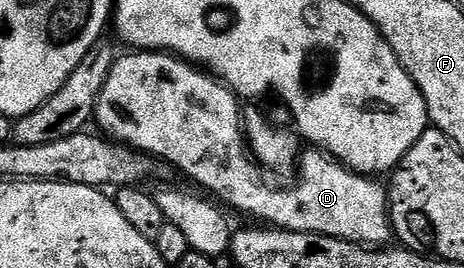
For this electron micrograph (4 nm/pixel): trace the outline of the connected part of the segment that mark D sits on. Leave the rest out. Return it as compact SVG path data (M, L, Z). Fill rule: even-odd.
M136 50L128 55L132 56L121 55L117 59L96 103L94 120L95 123L100 123L99 131L105 137L135 148L137 152L146 152L149 156L172 165L177 173L185 172L190 179L197 180L205 188L205 193L213 192L208 194L215 197L221 205L229 209L232 207L236 212L245 212L256 219L253 221L263 222L273 229L317 232L365 246L384 246L389 243L393 231L388 218L388 193L385 185L376 181L379 179L351 171L340 161L319 150L308 150L298 161L296 181L293 182L292 189L283 192L280 188L271 188L264 181L265 173L248 151L244 139L242 104L232 89L197 65L167 52Z

